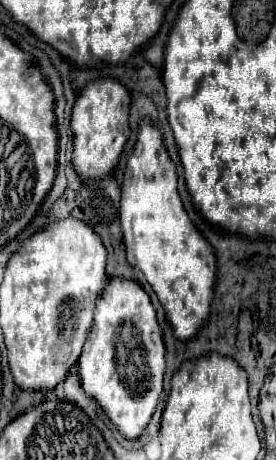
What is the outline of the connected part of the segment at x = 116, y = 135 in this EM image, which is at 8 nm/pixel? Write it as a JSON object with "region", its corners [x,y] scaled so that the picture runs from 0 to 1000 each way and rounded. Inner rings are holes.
{"region":[[[351,174],[315,183],[293,204],[279,209],[279,222],[264,230],[257,252],[257,283],[264,283],[264,365],[286,378],[286,387],[351,391],[388,387],[431,357],[446,317],[475,291],[467,283],[467,226],[475,204],[467,196],[431,183],[424,174]]]}

